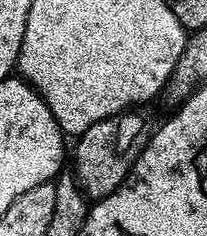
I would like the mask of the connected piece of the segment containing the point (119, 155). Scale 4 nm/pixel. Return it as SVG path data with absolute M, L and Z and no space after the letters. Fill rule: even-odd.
M130 109L102 123L93 123L84 128L85 149L81 153L81 179L83 191L90 200L102 201L112 195L128 180L133 164L147 139L145 119ZM85 182L85 187L84 183ZM93 198L93 199L92 199Z

